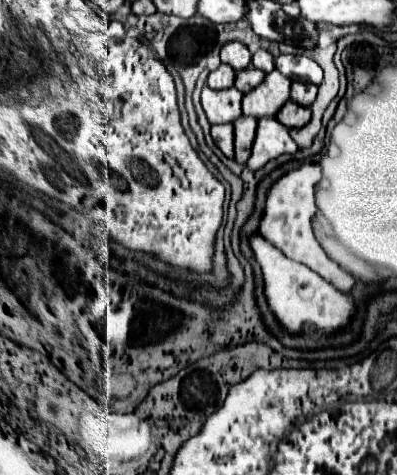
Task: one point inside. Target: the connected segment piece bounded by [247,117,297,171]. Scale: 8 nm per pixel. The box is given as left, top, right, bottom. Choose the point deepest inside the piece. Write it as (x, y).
(272, 139)

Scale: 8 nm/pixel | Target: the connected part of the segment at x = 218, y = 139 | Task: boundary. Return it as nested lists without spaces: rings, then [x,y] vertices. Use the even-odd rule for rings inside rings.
[[[219,125],[211,127],[211,137],[221,149],[225,157],[229,157],[229,149],[233,149],[233,125]]]

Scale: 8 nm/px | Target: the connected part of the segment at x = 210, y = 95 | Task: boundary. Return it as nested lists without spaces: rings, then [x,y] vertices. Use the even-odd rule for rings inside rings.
[[[203,87],[201,93],[201,105],[211,125],[217,123],[233,123],[237,117],[241,117],[241,97],[243,93],[235,87],[213,91],[209,87]]]

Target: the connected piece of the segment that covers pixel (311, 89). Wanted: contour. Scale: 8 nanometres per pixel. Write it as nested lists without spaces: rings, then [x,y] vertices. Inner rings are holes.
[[[293,81],[291,83],[291,99],[303,107],[313,105],[317,97],[317,85],[313,83],[301,83],[301,81]]]

